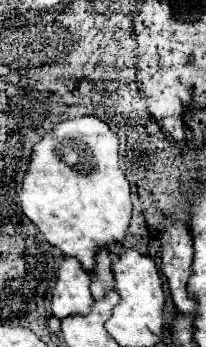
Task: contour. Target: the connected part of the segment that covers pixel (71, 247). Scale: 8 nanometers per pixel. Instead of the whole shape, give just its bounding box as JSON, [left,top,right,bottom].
[20,115,132,271]

